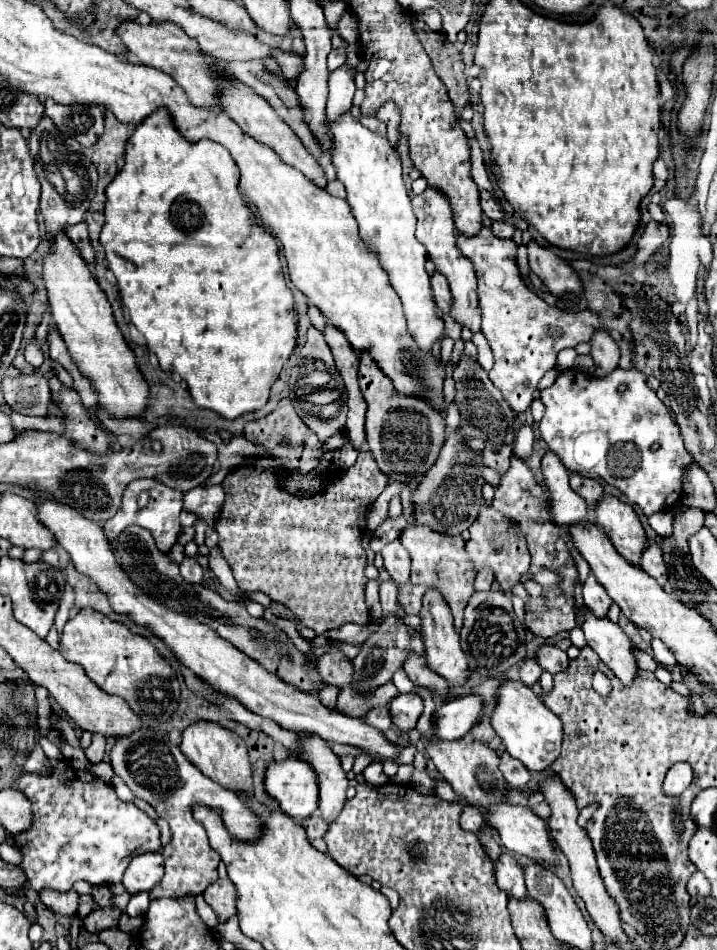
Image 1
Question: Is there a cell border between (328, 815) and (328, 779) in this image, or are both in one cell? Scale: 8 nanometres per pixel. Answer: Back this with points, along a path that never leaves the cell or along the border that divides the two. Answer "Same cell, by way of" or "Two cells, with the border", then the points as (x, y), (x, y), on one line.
Same cell, by way of (329, 797)

